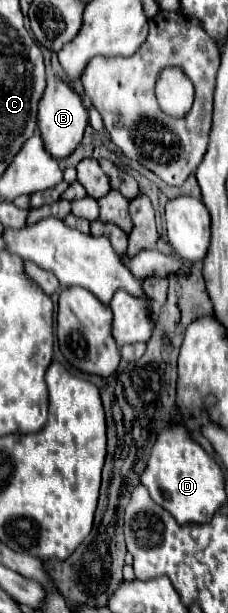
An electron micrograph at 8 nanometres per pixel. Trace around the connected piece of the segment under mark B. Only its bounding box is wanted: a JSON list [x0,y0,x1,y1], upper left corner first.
[39,73,87,159]

